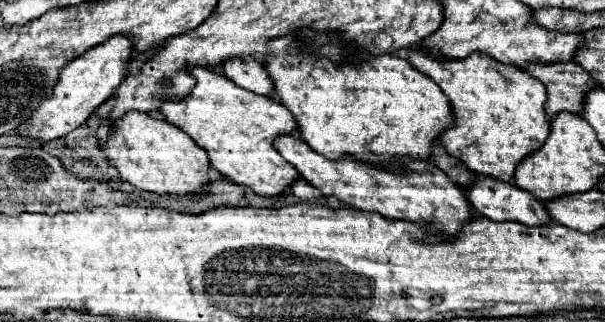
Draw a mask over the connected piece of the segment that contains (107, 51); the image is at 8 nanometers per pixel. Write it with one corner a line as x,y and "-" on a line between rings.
114,36
108,42
90,48
74,62
68,62
64,70
60,70
60,78
52,90
52,98
46,98
40,102
40,106
32,112
28,122
18,128
18,134
36,142
52,142
58,138
64,138
72,130
80,126
80,122
86,122
88,116
106,102
116,86
124,80
128,62
132,58
132,42
124,36

